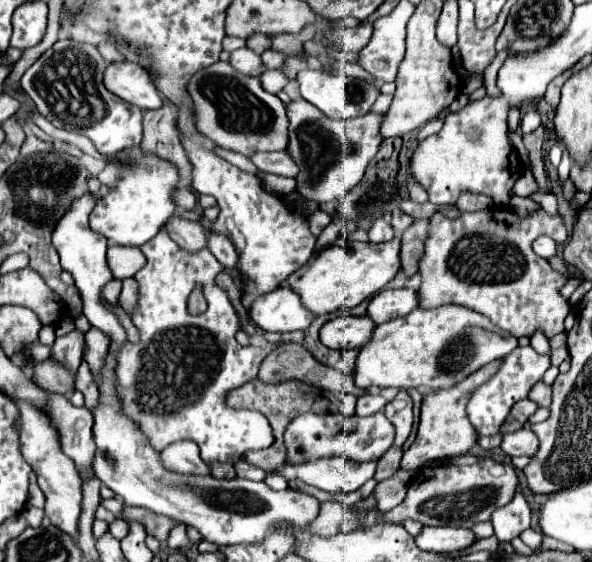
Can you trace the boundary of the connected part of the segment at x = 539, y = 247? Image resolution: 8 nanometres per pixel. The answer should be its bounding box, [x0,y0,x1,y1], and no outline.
[534,236,556,258]

